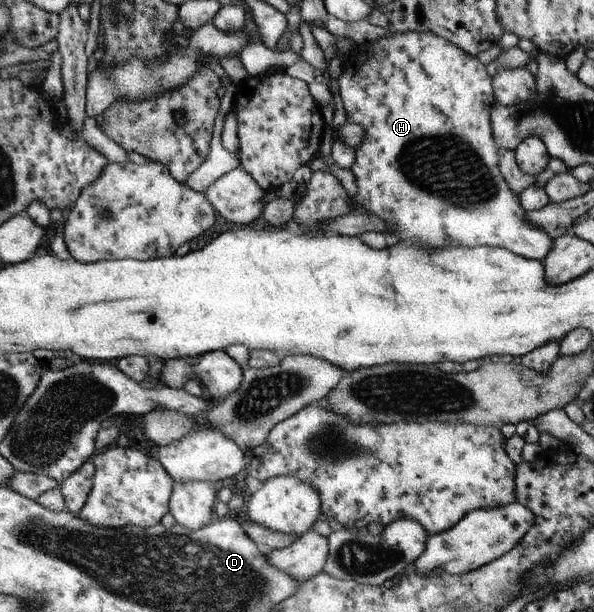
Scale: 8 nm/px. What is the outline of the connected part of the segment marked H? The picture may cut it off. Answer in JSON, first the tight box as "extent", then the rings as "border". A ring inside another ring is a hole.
{"extent":[337,33,553,261],"border":[[[394,33],[392,36],[374,41],[366,46],[362,46],[356,56],[349,52],[342,64],[342,73],[337,78],[339,83],[339,94],[345,106],[346,121],[363,126],[366,131],[364,142],[355,148],[356,158],[351,170],[356,177],[358,192],[350,198],[359,206],[363,206],[368,214],[375,214],[387,224],[387,232],[384,233],[391,242],[412,241],[422,243],[427,247],[438,246],[501,246],[523,256],[527,259],[543,261],[551,251],[553,240],[539,228],[530,224],[525,218],[526,212],[519,203],[519,195],[514,195],[506,184],[500,172],[499,159],[501,150],[496,144],[491,129],[490,113],[496,106],[493,95],[492,79],[486,72],[486,67],[478,61],[476,57],[464,52],[461,48],[447,41],[444,37],[436,36],[432,33]],[[452,156],[452,174],[444,172],[442,168],[442,158]]]}

